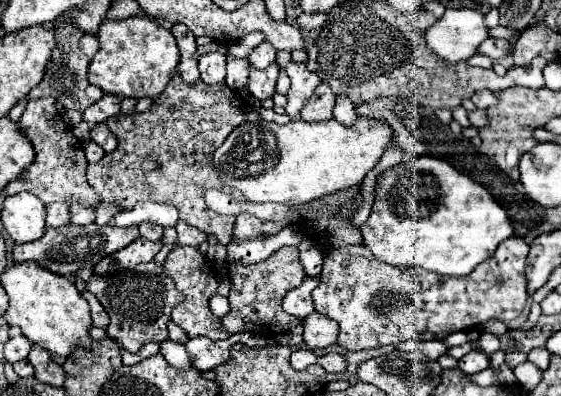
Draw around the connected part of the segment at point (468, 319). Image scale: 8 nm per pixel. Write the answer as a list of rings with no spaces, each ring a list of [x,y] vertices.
[[[511,237],[499,243],[495,255],[487,259],[487,263],[479,263],[471,275],[463,279],[443,279],[441,275],[423,271],[419,267],[391,267],[375,259],[375,255],[365,245],[351,245],[333,251],[323,261],[321,283],[313,291],[315,311],[331,317],[339,325],[339,339],[337,343],[347,351],[361,351],[389,343],[403,343],[403,341],[435,341],[443,339],[449,333],[465,331],[471,327],[481,327],[489,319],[497,321],[511,321],[517,319],[527,301],[527,281],[525,281],[525,257],[527,257],[527,243],[519,237]]]

